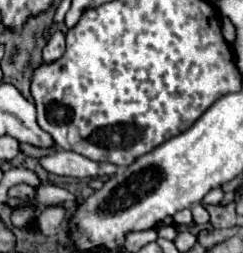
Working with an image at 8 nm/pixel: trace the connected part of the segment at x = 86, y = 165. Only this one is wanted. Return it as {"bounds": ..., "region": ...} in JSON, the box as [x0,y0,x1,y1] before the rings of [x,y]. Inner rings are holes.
{"bounds":[40,149,116,179],"region":[[[64,149],[40,159],[40,163],[46,171],[62,177],[86,179],[86,177],[110,177],[116,173],[116,167],[112,163],[96,163],[74,151],[64,151]]]}

